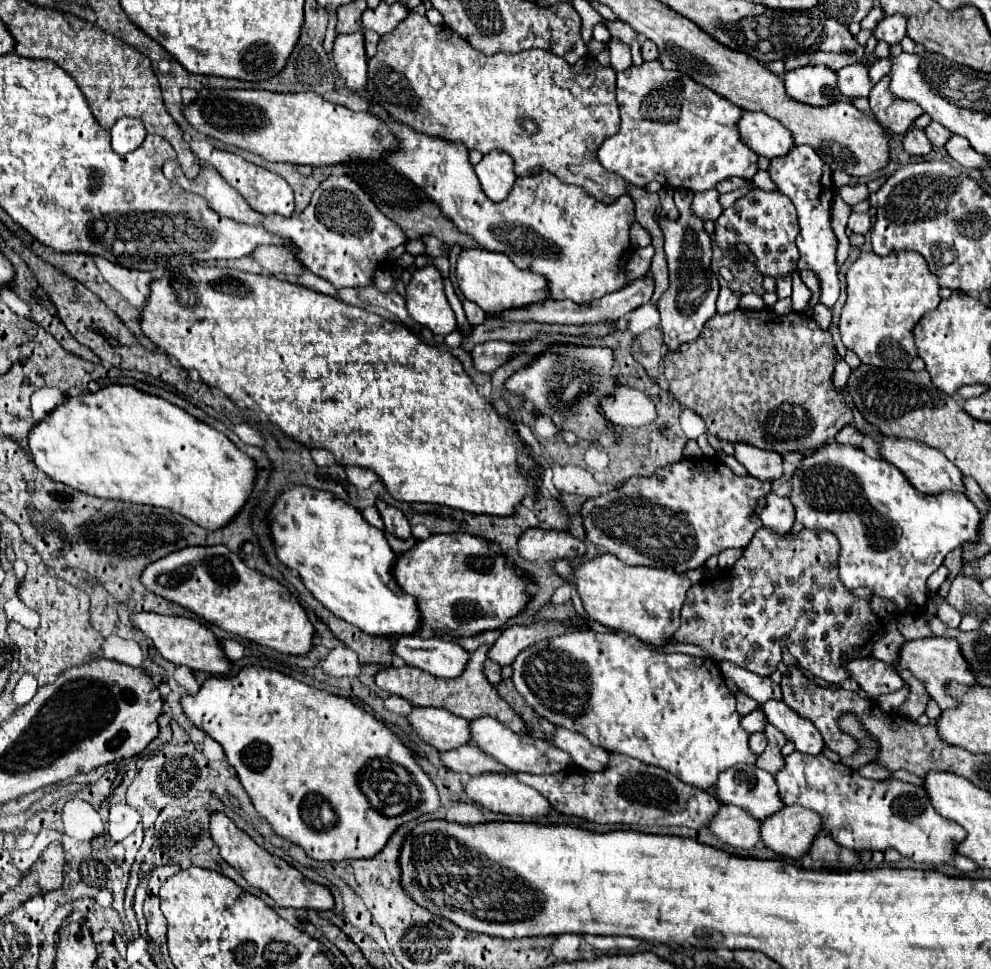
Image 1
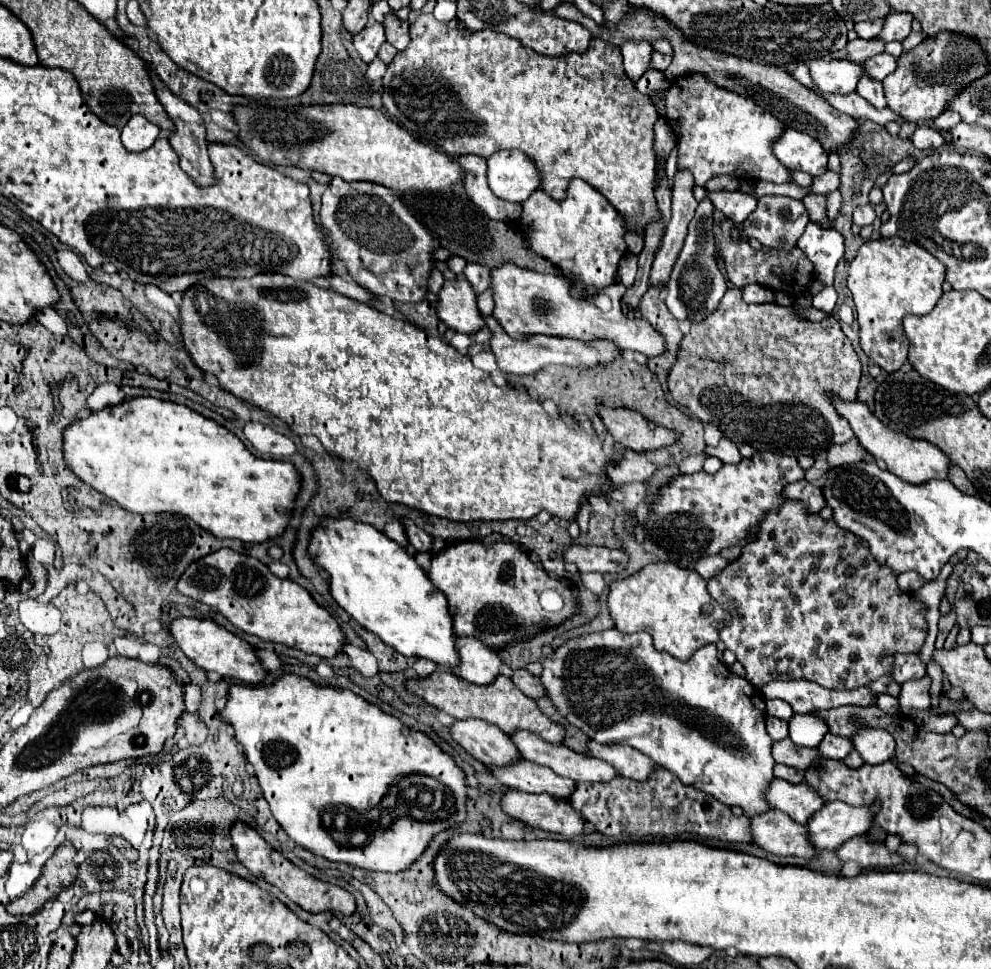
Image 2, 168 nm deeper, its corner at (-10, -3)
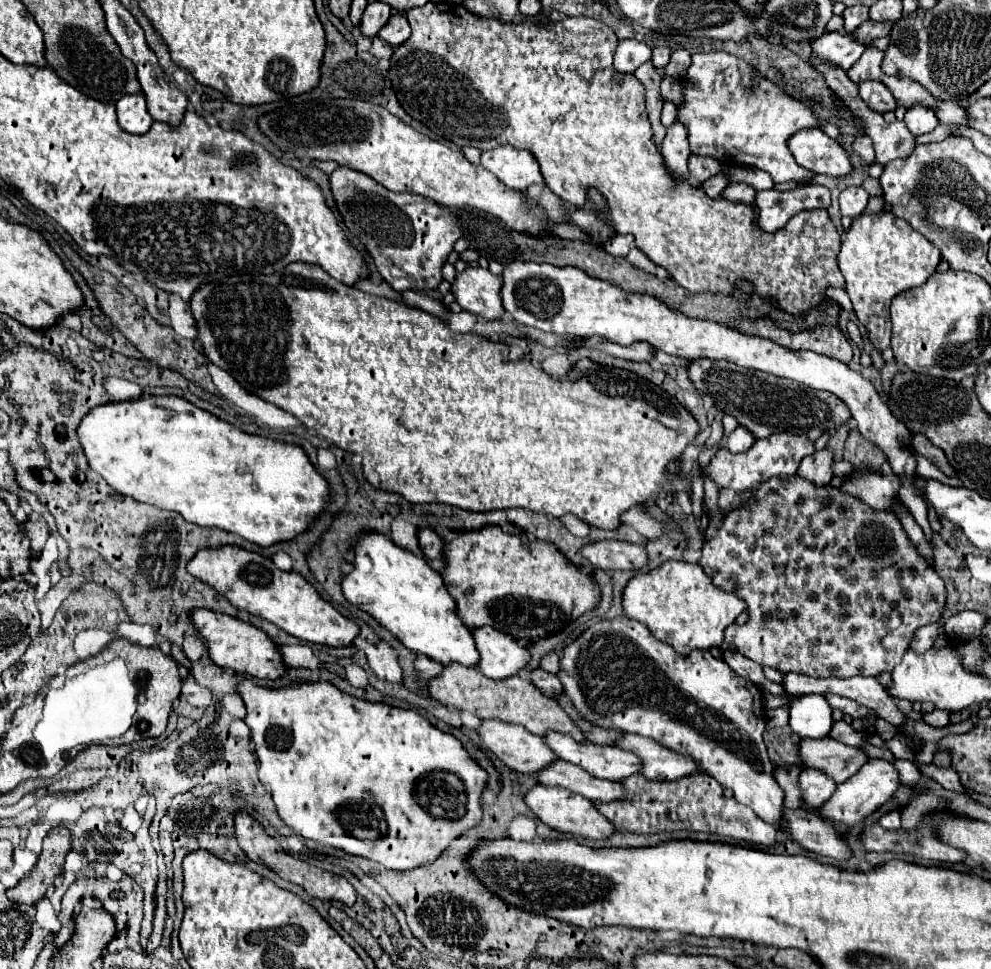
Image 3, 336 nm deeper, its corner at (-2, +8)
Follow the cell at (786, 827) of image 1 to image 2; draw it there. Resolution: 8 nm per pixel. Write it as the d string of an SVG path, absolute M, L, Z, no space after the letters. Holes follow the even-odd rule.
M833 802L817 810L813 818L807 820L805 828L809 844L815 850L837 850L841 842L869 830L869 814L865 814L865 810L845 806L845 802Z

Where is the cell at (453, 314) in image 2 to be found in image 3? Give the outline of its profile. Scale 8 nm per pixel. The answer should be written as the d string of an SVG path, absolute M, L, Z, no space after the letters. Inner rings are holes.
M469 267L457 273L451 291L457 303L469 313L485 319L501 319L505 313L501 303L501 275L493 275L489 269Z

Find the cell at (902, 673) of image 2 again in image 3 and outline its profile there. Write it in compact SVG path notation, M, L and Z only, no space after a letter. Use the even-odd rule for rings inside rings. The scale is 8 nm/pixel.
M929 623L929 625L921 627L921 629L917 631L917 635L915 635L913 643L911 643L913 651L925 651L925 649L933 647L935 639L939 637L939 629L941 629L941 625L939 625L939 623Z

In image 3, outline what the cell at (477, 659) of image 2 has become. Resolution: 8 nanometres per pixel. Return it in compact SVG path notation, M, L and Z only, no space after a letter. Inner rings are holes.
M495 627L473 629L473 637L481 653L479 669L489 679L513 677L531 661L527 647L521 647L513 635L497 631Z

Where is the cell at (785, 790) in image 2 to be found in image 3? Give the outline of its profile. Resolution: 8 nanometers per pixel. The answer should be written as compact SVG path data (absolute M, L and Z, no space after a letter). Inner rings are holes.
M805 769L799 777L799 787L809 805L823 807L833 795L837 783L819 769Z

